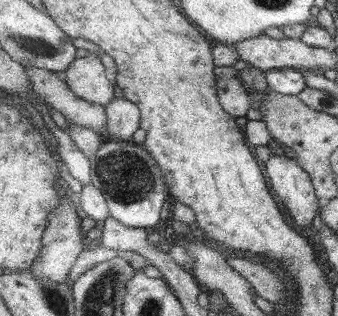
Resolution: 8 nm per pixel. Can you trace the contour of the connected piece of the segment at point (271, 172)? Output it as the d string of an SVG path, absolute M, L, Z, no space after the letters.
M273 155L264 165L273 191L276 192L278 199L288 209L290 216L294 220L294 224L302 228L310 227L312 221L314 221L314 217L316 217L316 211L322 207L319 194L312 183L312 177L290 157Z

